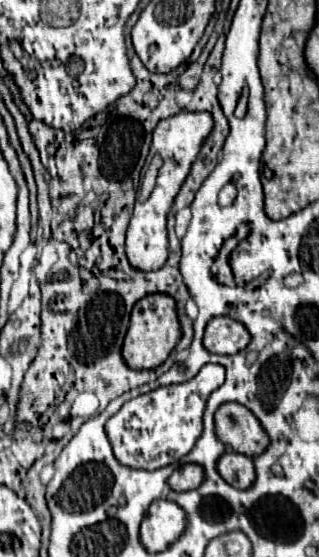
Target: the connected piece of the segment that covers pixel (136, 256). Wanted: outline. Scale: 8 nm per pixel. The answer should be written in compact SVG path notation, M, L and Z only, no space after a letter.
M179 112L175 116L169 116L157 124L153 130L153 142L149 150L149 158L155 154L161 156L163 164L159 168L157 184L151 192L151 196L143 202L141 208L133 210L129 230L127 230L127 258L133 268L137 270L159 270L169 256L169 240L167 240L167 214L173 206L173 200L185 182L203 142L207 140L209 132L213 128L213 116L211 112Z

